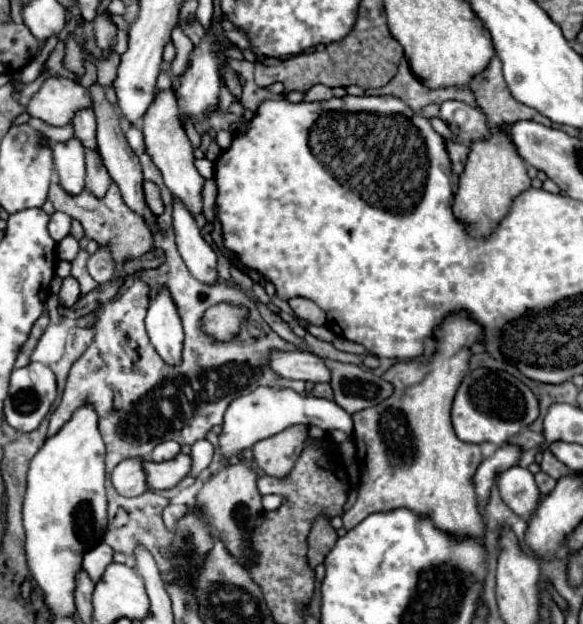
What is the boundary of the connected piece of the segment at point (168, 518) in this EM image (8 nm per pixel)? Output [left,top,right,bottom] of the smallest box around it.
[162,506,186,530]

